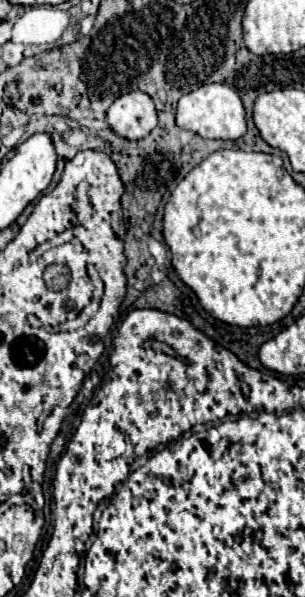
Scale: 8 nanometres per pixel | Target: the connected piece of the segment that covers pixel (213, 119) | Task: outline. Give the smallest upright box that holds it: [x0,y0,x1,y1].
[175,83,247,141]

